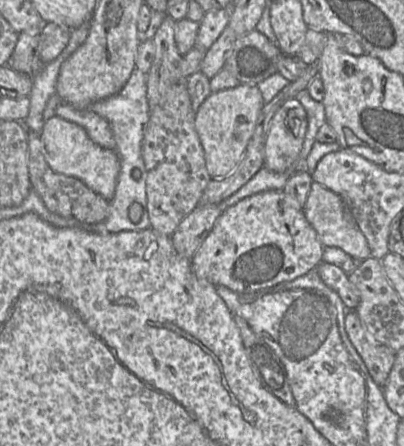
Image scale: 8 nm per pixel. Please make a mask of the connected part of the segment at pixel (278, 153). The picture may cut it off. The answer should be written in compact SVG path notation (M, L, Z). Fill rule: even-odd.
M296 97L280 106L271 120L265 142L265 168L283 172L298 162L307 123L307 113Z

